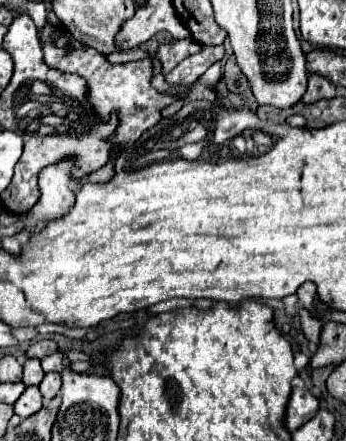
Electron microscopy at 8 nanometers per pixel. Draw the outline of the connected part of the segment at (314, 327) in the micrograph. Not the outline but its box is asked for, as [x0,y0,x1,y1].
[299,309,323,347]

